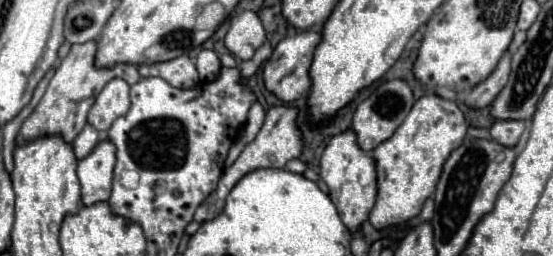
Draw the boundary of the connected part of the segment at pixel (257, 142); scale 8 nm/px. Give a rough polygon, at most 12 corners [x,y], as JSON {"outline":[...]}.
{"outline":[[273,106],[253,142],[227,168],[193,220],[221,214],[251,170],[285,168],[301,156],[295,106]]}

